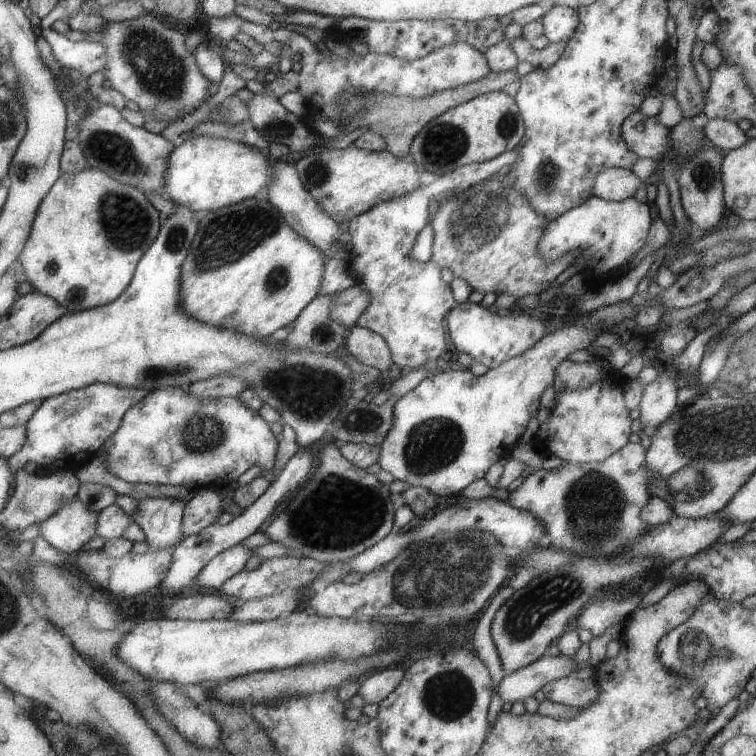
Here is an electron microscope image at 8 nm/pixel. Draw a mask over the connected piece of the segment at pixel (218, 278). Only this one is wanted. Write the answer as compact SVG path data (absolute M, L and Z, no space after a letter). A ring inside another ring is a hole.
M256 197L249 198L238 202L238 204L231 204L219 208L218 210L208 211L206 216L199 221L198 230L194 237L194 242L188 251L188 256L182 264L182 282L180 282L180 290L182 290L182 308L190 314L192 318L196 318L204 324L218 326L218 328L234 328L240 330L248 336L258 336L258 338L269 338L274 334L280 334L284 327L292 325L293 322L300 316L300 313L316 296L319 295L320 286L322 286L322 276L324 276L324 262L326 256L322 250L316 248L312 242L307 238L300 236L290 225L287 224L283 214L275 206L270 204L267 198L256 200Z

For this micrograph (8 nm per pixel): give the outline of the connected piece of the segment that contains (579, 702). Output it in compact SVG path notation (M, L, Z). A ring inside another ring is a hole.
M575 675L550 681L541 690L552 702L580 709L596 702L598 694L600 694L600 686L598 686L596 678L581 680L577 679Z

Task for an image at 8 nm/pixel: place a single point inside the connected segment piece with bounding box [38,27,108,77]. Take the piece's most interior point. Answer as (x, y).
(87, 57)

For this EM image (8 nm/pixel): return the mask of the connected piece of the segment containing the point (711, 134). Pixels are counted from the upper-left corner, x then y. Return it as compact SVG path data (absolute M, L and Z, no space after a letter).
M721 118L708 119L704 136L716 147L724 150L740 148L748 142L748 136L737 123Z

